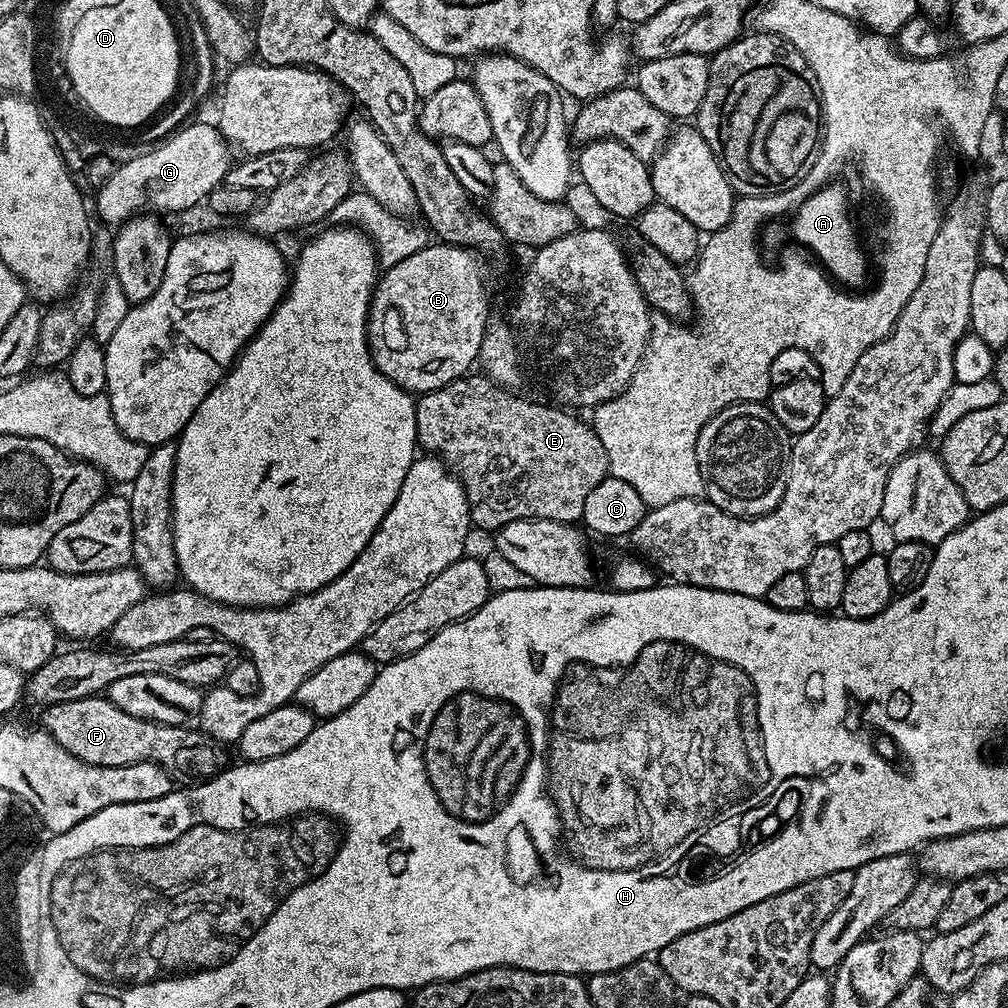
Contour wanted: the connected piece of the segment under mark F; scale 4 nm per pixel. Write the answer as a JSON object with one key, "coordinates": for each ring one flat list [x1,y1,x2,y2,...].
{"coordinates":[[97,694,78,698,70,702,58,702,49,704,43,709,43,728,51,734,54,742,62,746,70,754,74,754,82,762,93,764,94,766,130,766,138,762,154,762,161,764,168,769,169,773,185,772,192,778,211,778,221,771,220,764,221,745,210,736,205,736,203,731,195,730,188,726,177,726,175,724,159,724,153,720,143,720,134,718,134,714,126,714,126,710,118,710,114,702,110,702,103,695]]}

